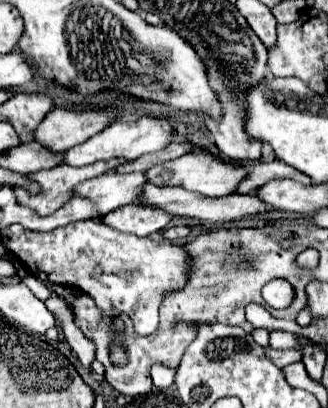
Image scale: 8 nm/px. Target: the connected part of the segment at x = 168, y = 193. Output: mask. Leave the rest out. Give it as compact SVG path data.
M148 183L144 185L140 197L140 203L146 203L154 209L162 209L170 215L178 215L178 217L196 217L196 219L204 219L208 223L222 223L222 221L234 221L234 219L242 219L246 215L254 215L254 213L262 213L268 207L254 195L226 195L224 197L206 197L200 193L185 190L178 186L156 186Z

